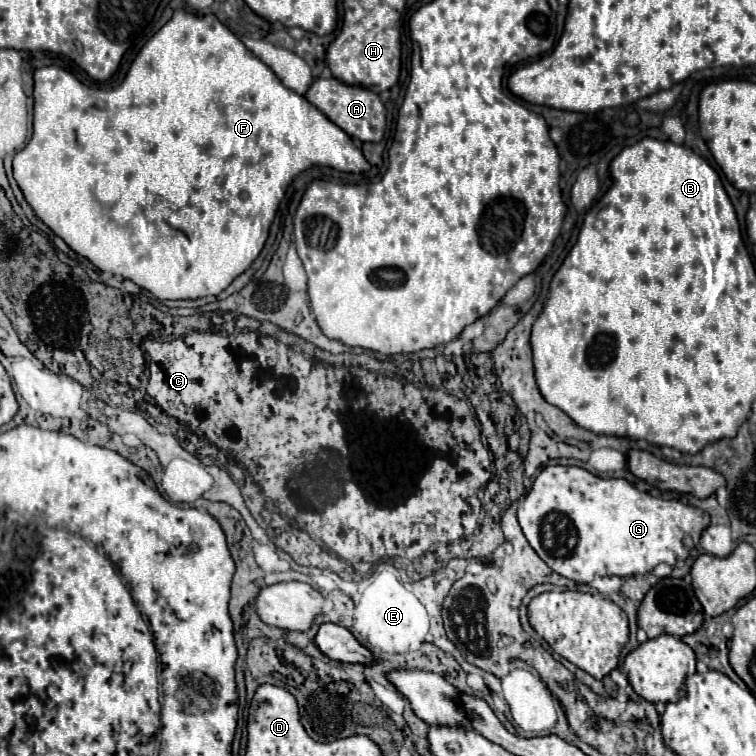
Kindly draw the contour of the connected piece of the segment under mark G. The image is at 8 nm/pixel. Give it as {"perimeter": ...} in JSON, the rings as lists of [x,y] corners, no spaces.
{"perimeter":[[[552,465],[540,471],[528,495],[518,503],[520,527],[540,555],[540,559],[558,575],[576,583],[592,583],[596,577],[628,577],[650,573],[658,563],[676,565],[682,557],[682,537],[700,537],[708,527],[710,517],[706,511],[684,505],[680,499],[664,500],[648,492],[639,491],[626,479],[602,479],[580,467]]]}

